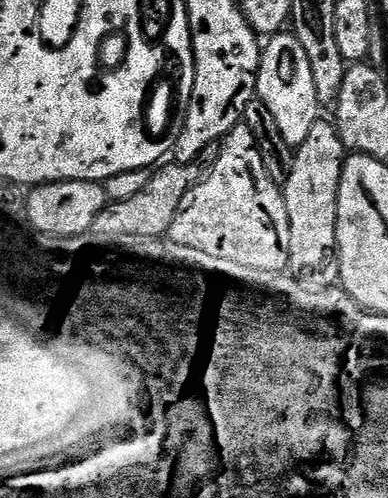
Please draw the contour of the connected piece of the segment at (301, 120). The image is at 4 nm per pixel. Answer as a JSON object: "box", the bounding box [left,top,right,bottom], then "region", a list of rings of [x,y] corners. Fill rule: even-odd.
{"box":[256,31,322,146],"region":[[[291,31],[273,33],[267,38],[260,55],[260,70],[256,76],[256,97],[270,110],[278,122],[282,139],[290,146],[306,143],[310,127],[321,120],[322,106],[314,91],[314,75],[310,71],[310,58]]]}

